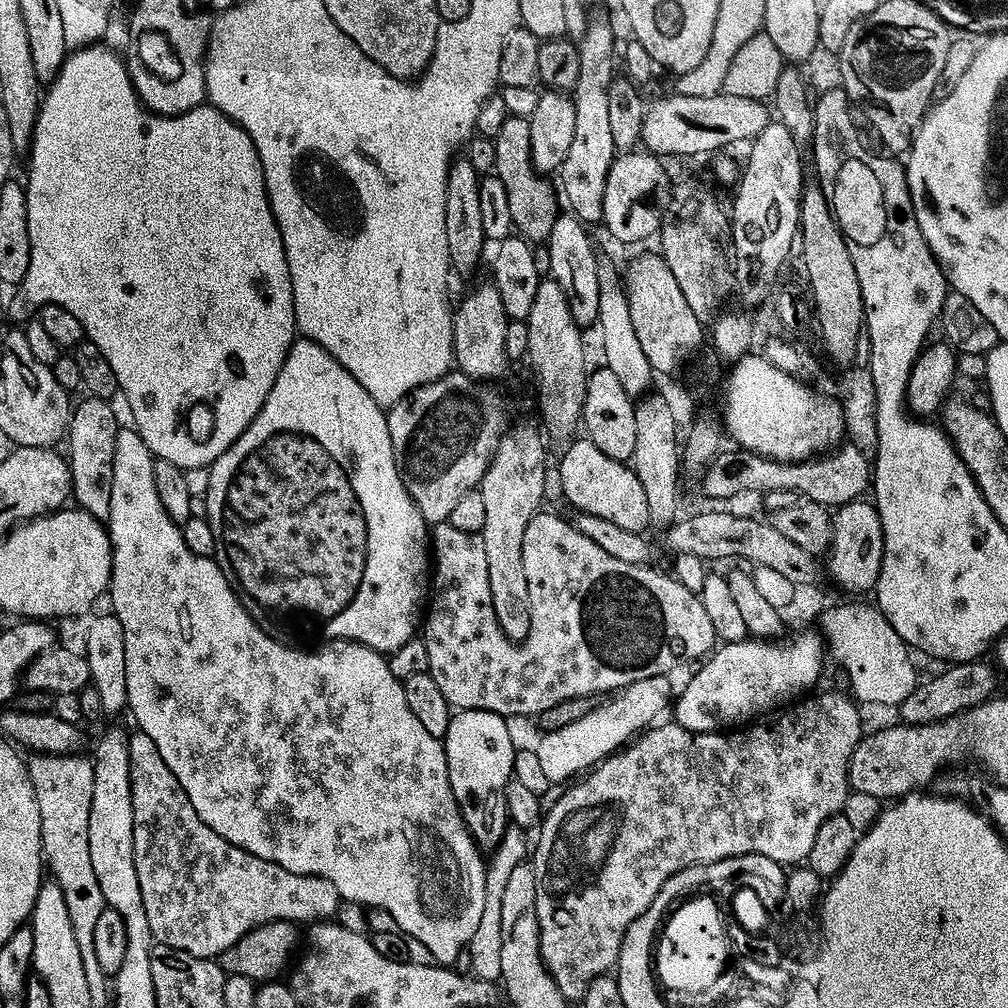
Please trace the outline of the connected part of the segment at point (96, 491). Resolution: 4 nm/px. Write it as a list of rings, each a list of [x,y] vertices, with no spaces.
[[[89,395],[80,405],[70,412],[66,433],[66,459],[72,472],[72,496],[84,512],[88,512],[101,522],[107,521],[110,514],[110,486],[114,470],[114,438],[118,421],[112,413],[107,399]]]

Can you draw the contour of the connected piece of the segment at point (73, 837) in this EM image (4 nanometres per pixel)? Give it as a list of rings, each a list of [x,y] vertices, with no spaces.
[[[36,754],[27,761],[28,777],[34,786],[38,814],[42,822],[42,846],[49,873],[53,872],[60,888],[93,889],[97,882],[94,866],[90,866],[90,802],[94,794],[94,770],[84,754]]]

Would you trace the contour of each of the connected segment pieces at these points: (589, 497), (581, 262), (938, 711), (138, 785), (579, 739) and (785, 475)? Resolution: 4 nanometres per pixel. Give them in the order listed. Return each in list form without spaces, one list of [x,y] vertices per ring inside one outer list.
[[[591,438],[580,439],[567,445],[569,448],[560,460],[560,488],[565,498],[576,507],[577,513],[606,518],[627,532],[644,532],[649,520],[645,491],[638,478],[625,461],[610,458]]]
[[[571,214],[559,215],[553,230],[546,241],[548,247],[548,266],[551,279],[558,282],[567,296],[571,316],[576,324],[587,326],[598,319],[600,294],[597,266],[598,254],[595,254],[592,242],[587,234],[587,227]]]
[[[979,660],[952,664],[942,674],[926,682],[921,681],[915,690],[898,705],[899,719],[910,725],[933,724],[938,720],[945,720],[976,708],[991,699],[997,691],[995,688],[998,674],[993,665],[990,667],[984,663],[985,661]]]
[[[136,730],[129,735],[128,757],[130,758],[130,798],[134,802],[134,870],[138,870],[138,887],[142,890],[142,906],[146,906],[146,919],[150,921],[152,938],[156,944],[165,944],[174,950],[186,950],[186,954],[194,954],[198,958],[211,960],[219,958],[227,948],[234,946],[234,942],[238,942],[238,938],[242,938],[242,934],[246,934],[258,924],[265,924],[271,920],[324,922],[335,917],[332,915],[342,907],[342,901],[334,882],[321,876],[293,874],[290,870],[282,870],[282,866],[278,866],[274,862],[266,862],[266,858],[258,858],[258,854],[250,854],[246,850],[226,842],[226,838],[222,838],[222,834],[214,834],[214,830],[210,830],[210,826],[206,826],[206,822],[202,822],[202,818],[198,818],[198,810],[194,810],[194,806],[190,806],[190,798],[186,798],[186,790],[182,790],[178,778],[174,778],[174,774],[170,774],[170,766],[166,766],[166,762],[162,762],[162,754],[158,754],[158,746],[154,746],[150,734]]]
[[[667,675],[642,678],[626,688],[619,689],[611,698],[605,699],[608,700],[605,704],[598,705],[593,712],[588,712],[585,716],[580,716],[577,720],[546,733],[541,738],[540,745],[535,745],[534,751],[548,781],[553,785],[560,783],[563,785],[587,773],[607,756],[625,747],[637,734],[643,733],[667,704],[667,708],[669,707],[673,699],[674,691],[672,692],[672,684],[668,679]]]
[[[844,444],[837,447],[831,454],[826,454],[811,460],[801,460],[798,463],[782,463],[780,460],[767,459],[764,456],[754,455],[743,450],[722,450],[709,461],[708,467],[703,471],[703,494],[714,500],[726,500],[738,494],[759,492],[765,494],[772,491],[794,491],[805,499],[816,501],[827,508],[837,508],[851,500],[859,499],[864,490],[869,489],[872,480],[872,466],[856,447]]]

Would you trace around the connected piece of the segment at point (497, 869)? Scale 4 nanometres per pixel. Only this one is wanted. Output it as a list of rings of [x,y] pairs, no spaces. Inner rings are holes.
[[[510,826],[502,834],[498,846],[491,853],[486,867],[486,907],[482,909],[482,919],[478,922],[478,927],[474,930],[474,938],[470,938],[466,949],[466,960],[472,963],[471,975],[478,979],[499,981],[502,951],[502,919],[501,905],[502,894],[505,893],[506,882],[509,881],[510,874],[514,868],[525,863],[530,852],[530,840],[527,840],[525,829]]]

